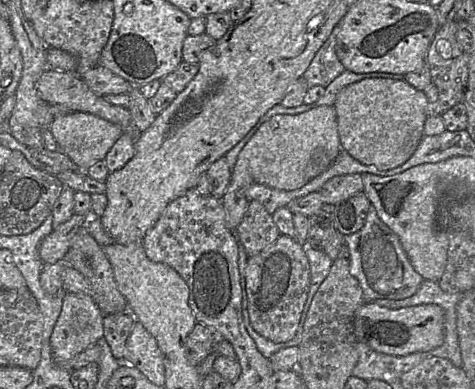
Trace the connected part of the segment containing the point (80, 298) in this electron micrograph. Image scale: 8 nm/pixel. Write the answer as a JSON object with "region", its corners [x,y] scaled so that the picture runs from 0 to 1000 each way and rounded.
{"region":[[[139,751],[124,815],[114,835],[105,884],[118,938],[149,954],[156,915],[206,879],[217,866],[217,805],[189,758]]]}

